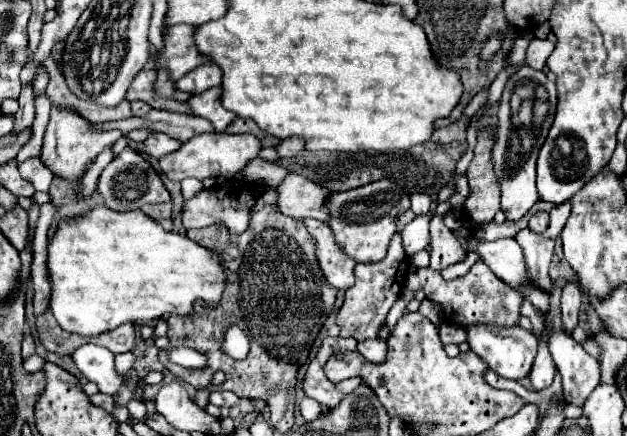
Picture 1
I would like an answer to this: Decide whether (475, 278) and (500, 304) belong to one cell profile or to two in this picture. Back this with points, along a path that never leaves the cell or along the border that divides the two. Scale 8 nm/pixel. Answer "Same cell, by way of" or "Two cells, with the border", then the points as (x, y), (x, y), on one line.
Same cell, by way of (490, 290)

